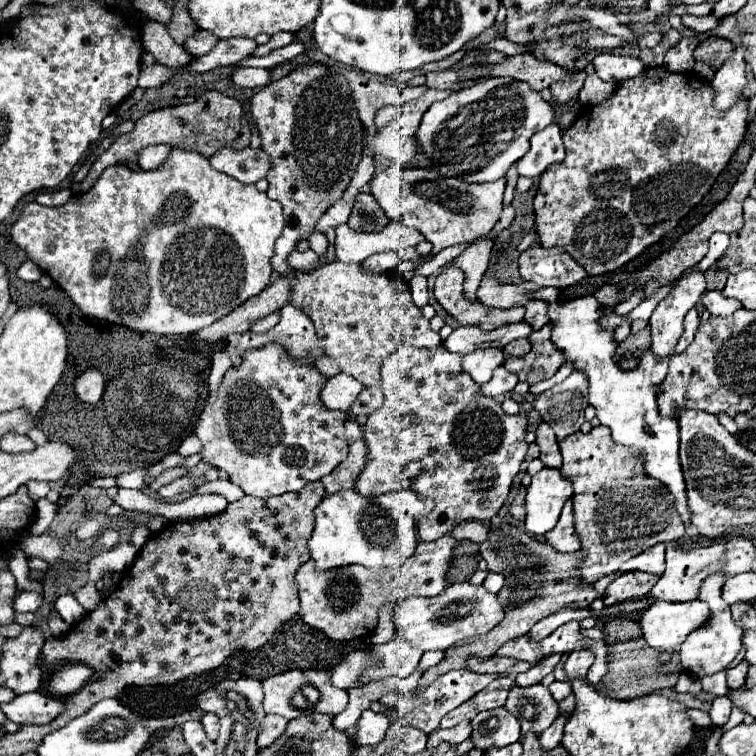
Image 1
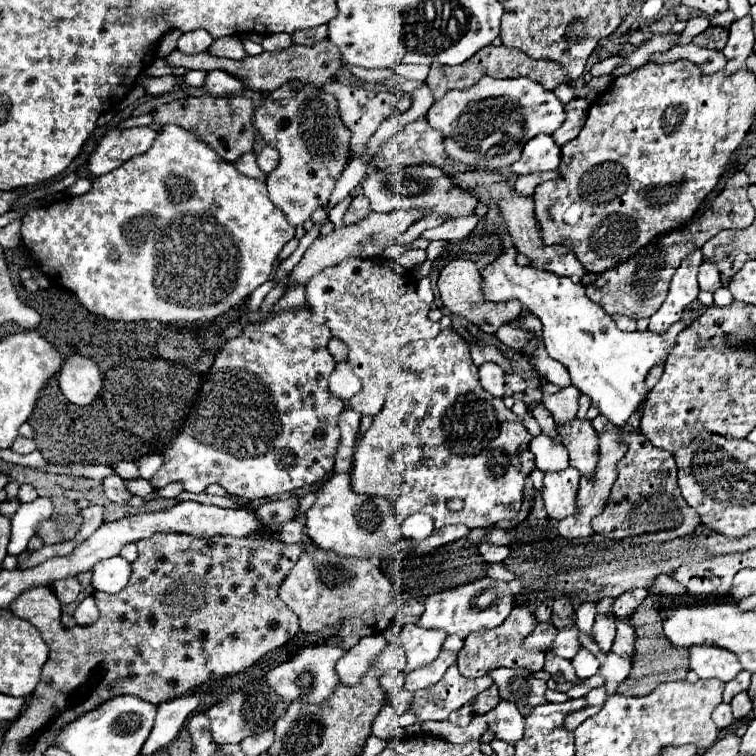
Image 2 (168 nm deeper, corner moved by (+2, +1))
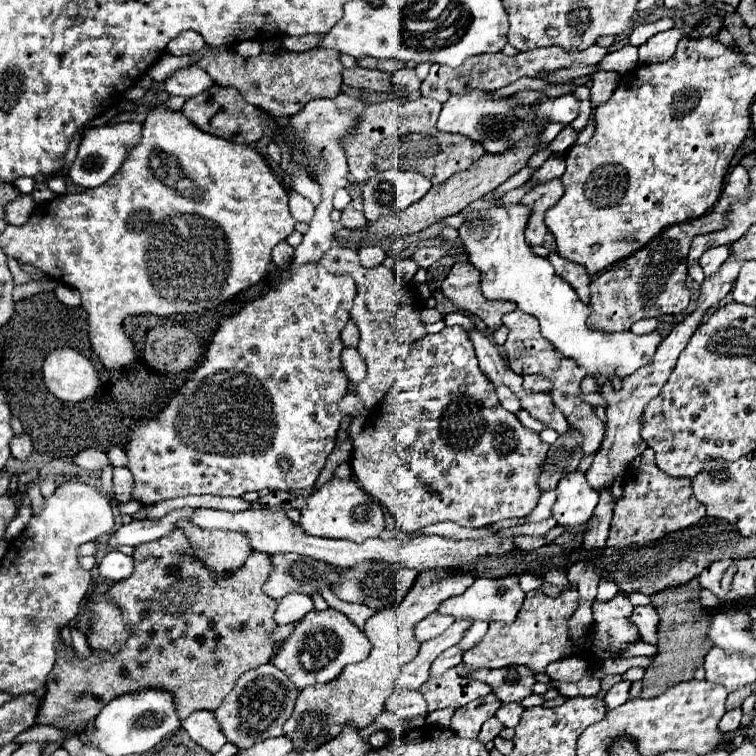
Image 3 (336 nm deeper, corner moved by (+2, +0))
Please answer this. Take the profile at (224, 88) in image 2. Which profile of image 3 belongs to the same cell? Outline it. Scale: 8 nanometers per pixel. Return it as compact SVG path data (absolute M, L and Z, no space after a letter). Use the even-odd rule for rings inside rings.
M188 65L178 71L174 71L164 81L164 91L168 95L182 95L182 97L194 97L212 87L214 81L208 77L206 71L202 71L198 65Z

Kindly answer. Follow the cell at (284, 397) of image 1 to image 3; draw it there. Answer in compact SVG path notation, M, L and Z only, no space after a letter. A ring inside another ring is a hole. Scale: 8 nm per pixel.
M318 261L308 263L298 267L284 283L280 283L276 289L268 291L264 297L248 303L242 307L238 313L228 315L220 321L218 329L214 331L210 345L206 349L204 361L194 369L192 373L186 375L184 383L174 391L174 397L162 407L160 415L154 419L140 421L128 431L128 443L124 445L124 453L128 457L126 467L130 469L134 477L134 487L132 487L132 499L142 503L142 505L152 505L162 499L172 499L172 497L184 497L184 495L244 495L248 491L262 491L262 489L310 489L314 487L326 457L332 453L336 445L336 431L342 421L342 413L338 409L338 401L346 395L348 391L348 379L344 375L342 363L340 363L340 353L344 349L340 341L340 331L346 327L350 319L350 309L352 309L352 299L356 297L356 283L350 275L326 275L322 273Z

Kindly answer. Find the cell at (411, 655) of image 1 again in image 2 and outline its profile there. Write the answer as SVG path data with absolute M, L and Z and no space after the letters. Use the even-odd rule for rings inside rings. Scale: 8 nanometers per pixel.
M404 624L398 632L394 632L394 628L390 626L388 630L384 630L384 636L390 642L394 642L394 638L400 642L400 646L406 652L404 674L410 674L412 670L430 664L438 656L442 642L446 638L446 632L424 630L424 628L418 628L416 624Z

